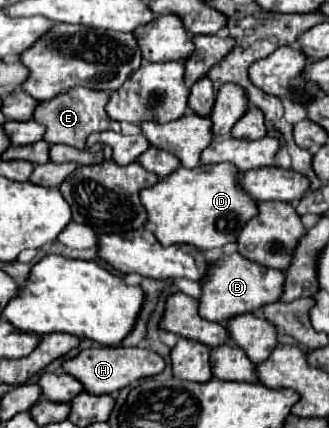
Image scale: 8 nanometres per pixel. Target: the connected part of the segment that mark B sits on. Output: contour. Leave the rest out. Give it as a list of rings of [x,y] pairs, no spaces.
[[[223,253],[213,261],[213,269],[209,269],[209,277],[201,281],[201,297],[199,297],[199,313],[207,321],[225,323],[229,317],[257,311],[259,307],[273,303],[279,299],[283,289],[285,273],[279,269],[269,269],[265,265],[257,265],[241,257],[239,253]]]

